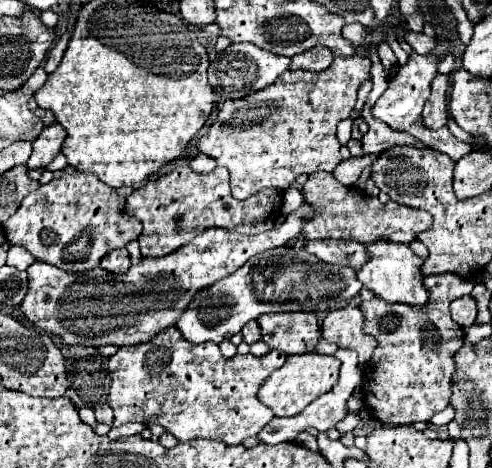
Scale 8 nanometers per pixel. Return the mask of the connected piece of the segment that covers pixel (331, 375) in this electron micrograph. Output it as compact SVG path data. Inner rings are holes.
M300 354L300 356L288 356L284 366L272 372L264 384L258 390L258 400L268 406L276 416L294 416L300 410L304 410L312 400L316 400L320 394L328 392L336 380L338 380L338 368L340 360L334 356L322 356L322 354Z

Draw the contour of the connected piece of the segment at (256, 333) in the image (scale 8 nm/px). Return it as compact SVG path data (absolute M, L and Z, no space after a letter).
M250 320L250 322L242 328L242 334L244 334L244 342L248 342L248 344L260 340L260 326L256 324L256 320Z

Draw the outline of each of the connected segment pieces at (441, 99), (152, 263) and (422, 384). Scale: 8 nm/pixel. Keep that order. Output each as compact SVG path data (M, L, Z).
M438 74L432 80L432 94L424 106L422 120L428 128L440 128L448 122L448 110L446 110L446 92L448 92L448 76Z
M302 204L282 224L274 224L272 230L252 236L228 232L226 228L206 228L190 244L168 256L156 260L142 256L126 274L112 274L104 268L72 274L36 260L28 266L28 292L20 308L34 328L60 336L68 346L136 346L152 340L164 328L176 326L176 320L200 288L230 276L252 256L284 246L288 240L300 236L300 228L304 228L308 216L312 216L312 208Z
M446 272L426 276L424 286L430 294L426 308L390 304L378 296L360 304L366 318L364 332L378 340L378 348L364 370L362 400L384 424L428 422L450 404L452 372L456 372L454 354L462 348L464 330L452 320L448 306L454 298L470 294L474 280Z

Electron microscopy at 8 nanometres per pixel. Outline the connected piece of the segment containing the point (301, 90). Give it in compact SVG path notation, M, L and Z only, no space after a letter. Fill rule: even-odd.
M336 56L334 62L324 72L308 72L308 70L286 70L276 84L262 88L260 92L252 92L252 96L226 100L220 108L216 120L198 140L198 150L218 162L218 166L228 168L232 196L238 200L246 200L248 196L260 192L262 188L280 188L288 190L296 176L312 174L318 170L332 172L340 156L340 142L336 138L336 126L340 120L346 120L356 104L356 92L360 82L368 80L370 60L366 56Z

